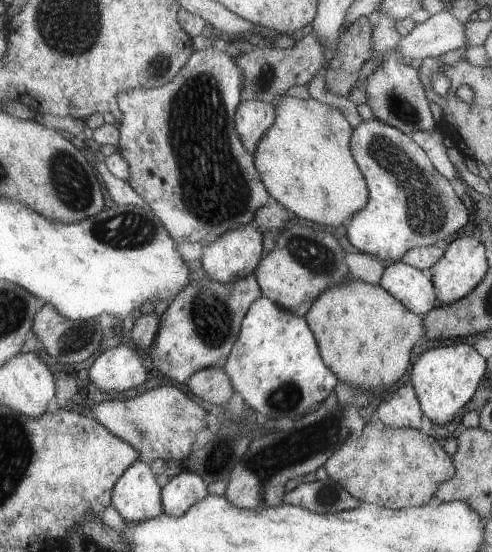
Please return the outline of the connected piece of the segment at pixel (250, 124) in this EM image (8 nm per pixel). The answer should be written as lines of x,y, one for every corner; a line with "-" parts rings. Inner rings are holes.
248,100
239,103
234,114
234,125
238,128
239,140
247,152
252,155
271,123
274,122
274,104
260,100

